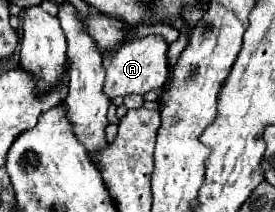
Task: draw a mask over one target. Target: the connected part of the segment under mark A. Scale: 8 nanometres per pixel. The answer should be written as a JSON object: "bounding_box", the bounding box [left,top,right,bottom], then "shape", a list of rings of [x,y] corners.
{"bounding_box":[103,36,167,98],"shape":[[[145,36],[145,38],[133,38],[119,46],[119,50],[111,58],[105,60],[105,88],[103,92],[109,98],[115,96],[127,96],[127,94],[147,94],[149,90],[159,90],[167,80],[167,42],[161,36]]]}

